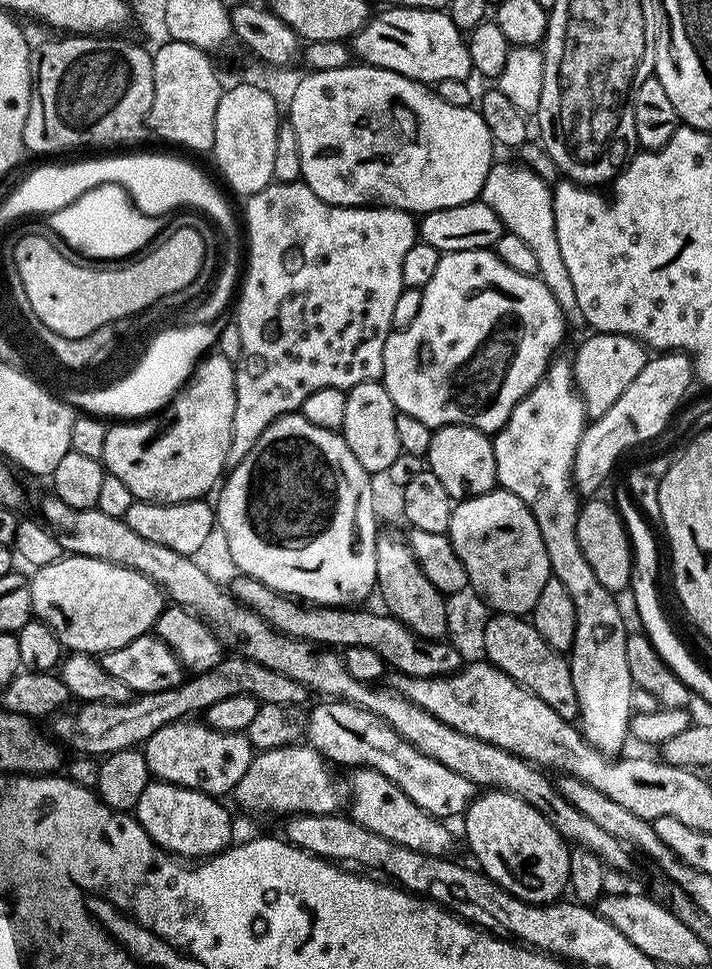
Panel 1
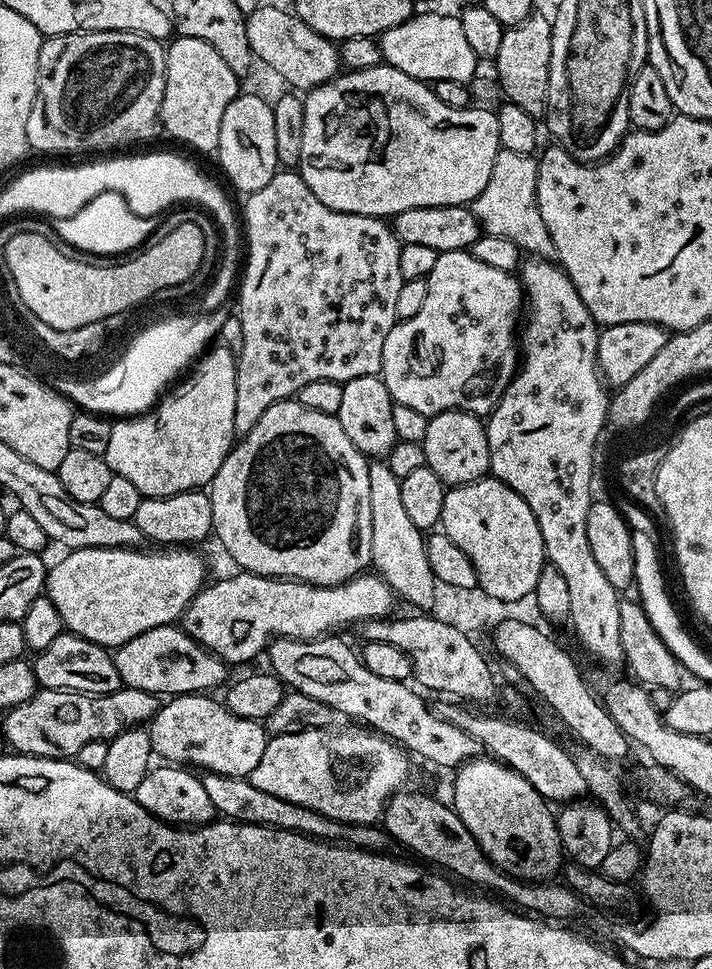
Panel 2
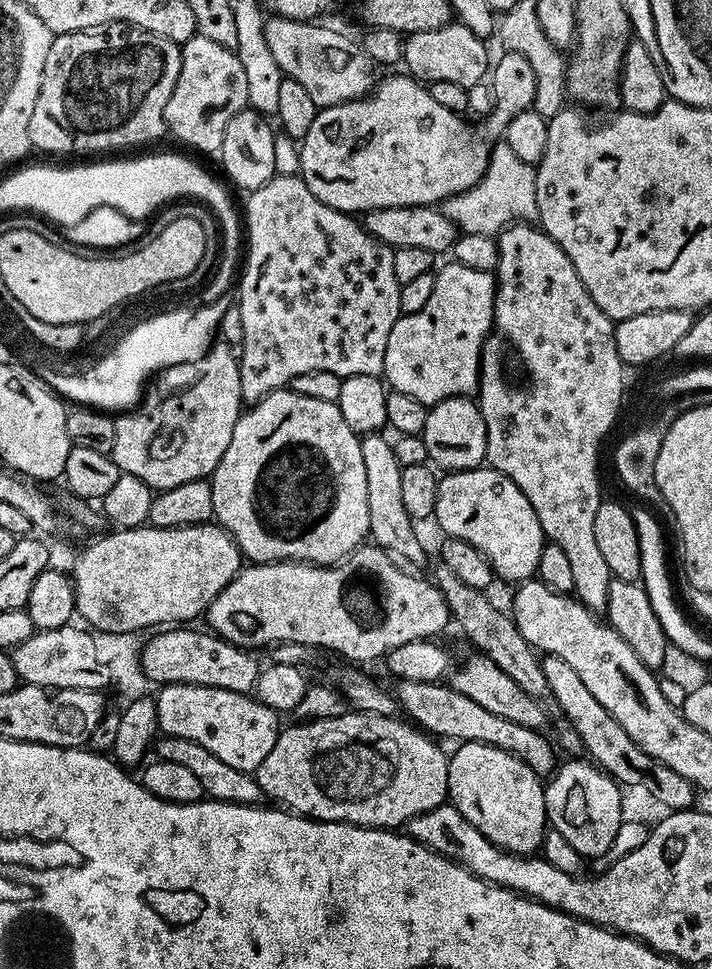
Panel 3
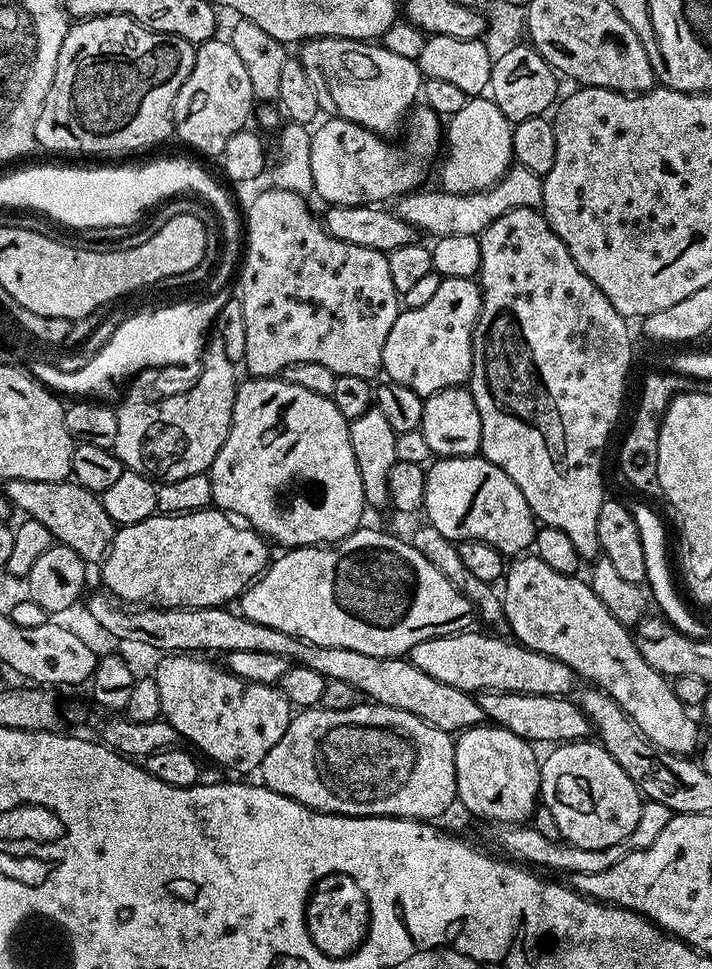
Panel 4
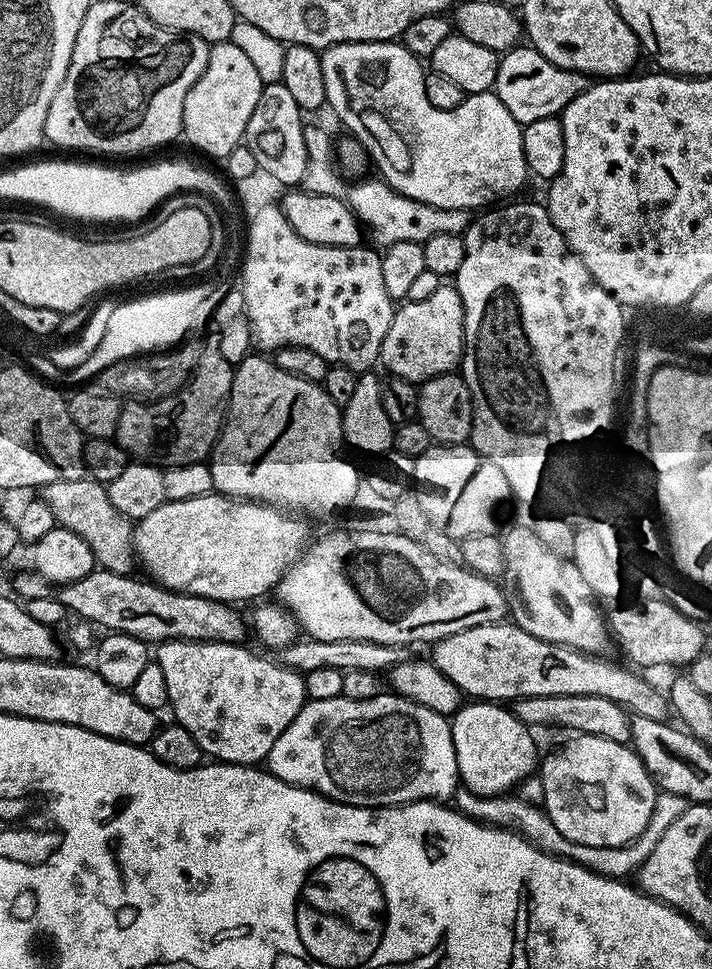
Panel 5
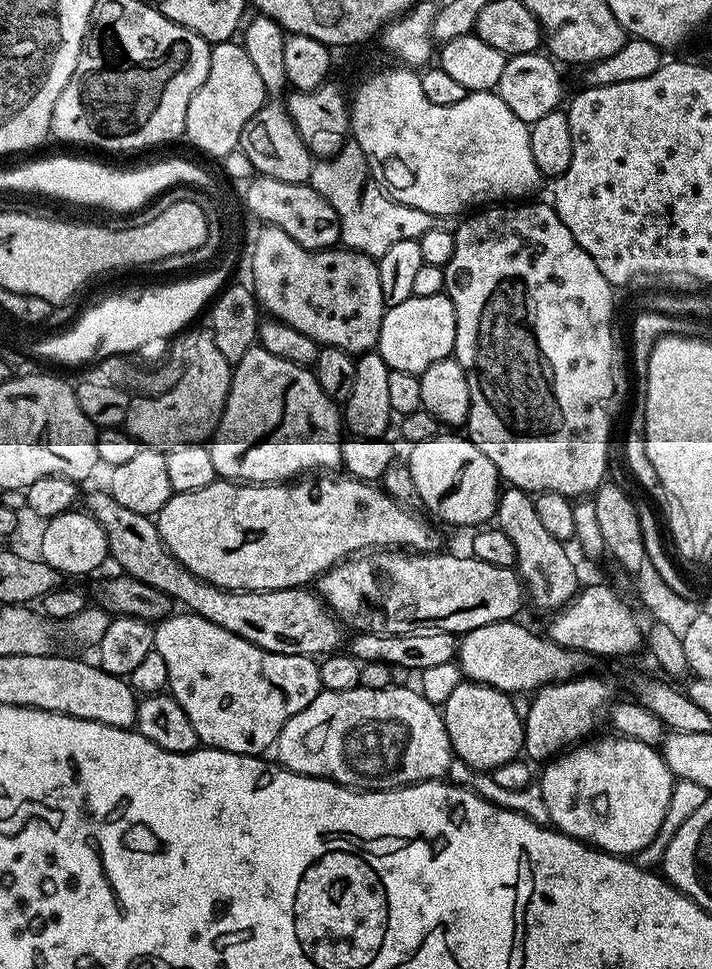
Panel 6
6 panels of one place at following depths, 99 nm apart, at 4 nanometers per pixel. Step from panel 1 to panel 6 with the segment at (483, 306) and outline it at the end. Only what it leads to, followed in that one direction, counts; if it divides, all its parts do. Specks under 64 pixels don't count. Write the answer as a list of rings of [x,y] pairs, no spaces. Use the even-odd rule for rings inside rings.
[[[443,294],[435,296],[411,296],[406,302],[391,305],[385,311],[380,327],[380,337],[375,351],[391,370],[419,376],[434,362],[447,360],[456,347],[456,315],[450,298]]]

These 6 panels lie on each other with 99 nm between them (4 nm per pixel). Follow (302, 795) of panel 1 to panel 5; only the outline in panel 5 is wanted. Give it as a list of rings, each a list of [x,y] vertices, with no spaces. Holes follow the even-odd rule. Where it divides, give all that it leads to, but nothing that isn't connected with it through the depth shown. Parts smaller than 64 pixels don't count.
[[[381,694],[369,700],[348,700],[344,695],[325,700],[308,700],[294,718],[294,722],[290,722],[290,726],[286,726],[286,730],[278,738],[278,742],[274,742],[266,761],[267,771],[282,782],[292,784],[296,788],[309,788],[311,792],[316,792],[327,800],[336,800],[340,804],[357,804],[359,808],[383,808],[398,804],[412,804],[415,800],[451,801],[451,796],[455,794],[456,788],[458,789],[460,775],[454,754],[452,726],[447,715],[444,717],[442,713],[435,712],[434,709],[435,707],[416,704],[412,700],[405,700],[404,697],[395,694]]]

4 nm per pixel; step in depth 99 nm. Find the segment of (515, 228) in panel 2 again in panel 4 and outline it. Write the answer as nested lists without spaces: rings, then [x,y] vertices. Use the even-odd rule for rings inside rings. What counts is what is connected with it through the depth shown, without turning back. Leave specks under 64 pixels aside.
[[[519,166],[509,168],[498,183],[481,192],[454,194],[443,190],[424,191],[407,192],[405,196],[399,197],[395,201],[394,211],[396,215],[401,216],[406,222],[410,222],[410,226],[414,226],[421,233],[429,232],[432,238],[450,234],[470,234],[479,237],[480,233],[486,230],[486,226],[490,226],[490,222],[502,218],[502,214],[515,208],[539,209],[544,202],[543,179]]]

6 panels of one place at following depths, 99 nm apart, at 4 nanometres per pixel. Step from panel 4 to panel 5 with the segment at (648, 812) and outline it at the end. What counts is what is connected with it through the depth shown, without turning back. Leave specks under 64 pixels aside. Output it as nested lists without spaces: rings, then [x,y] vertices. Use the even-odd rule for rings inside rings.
[[[660,792],[654,802],[654,808],[650,814],[648,825],[638,838],[634,838],[629,844],[622,846],[582,846],[570,842],[550,822],[548,813],[541,810],[535,803],[522,801],[512,794],[503,796],[474,796],[469,795],[467,815],[474,820],[479,820],[489,826],[503,828],[510,832],[515,832],[518,836],[523,836],[528,843],[534,845],[539,852],[545,852],[548,856],[559,856],[562,860],[570,860],[573,864],[581,864],[584,868],[589,868],[591,872],[597,872],[600,876],[610,876],[613,878],[627,877],[627,872],[635,873],[642,862],[654,852],[654,846],[662,842],[662,834],[678,822],[678,818],[690,806],[689,801],[681,794],[670,794]]]

